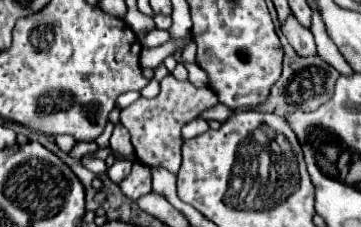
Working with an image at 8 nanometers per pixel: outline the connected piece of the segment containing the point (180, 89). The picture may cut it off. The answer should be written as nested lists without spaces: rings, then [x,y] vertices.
[[[168,74],[160,84],[160,94],[154,100],[138,98],[134,104],[130,104],[128,108],[122,110],[120,122],[130,132],[136,158],[142,164],[146,164],[150,168],[162,166],[170,172],[178,172],[180,162],[182,162],[182,158],[180,158],[180,146],[182,146],[180,130],[182,130],[182,126],[186,122],[198,118],[200,112],[204,112],[206,108],[210,108],[214,104],[216,104],[216,96],[212,96],[212,90],[196,88],[188,80],[178,82],[172,74]]]

